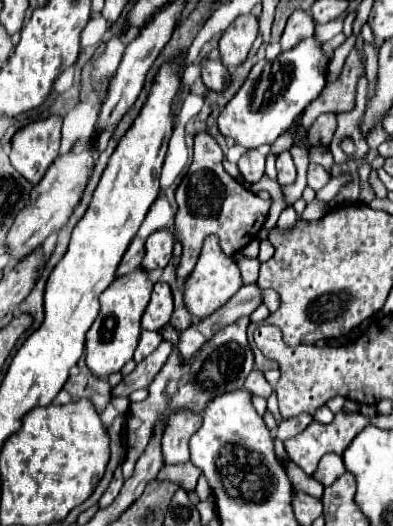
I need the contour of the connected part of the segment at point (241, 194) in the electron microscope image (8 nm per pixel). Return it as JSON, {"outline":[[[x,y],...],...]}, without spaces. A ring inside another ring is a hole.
{"outline":[[[209,133],[195,135],[195,157],[175,197],[179,205],[179,211],[175,217],[177,239],[183,243],[183,255],[177,265],[179,281],[185,281],[191,275],[207,235],[217,235],[221,241],[223,253],[231,257],[257,237],[271,207],[271,201],[259,199],[255,193],[247,191],[239,181],[235,181],[233,177],[225,173],[223,151]]]}

